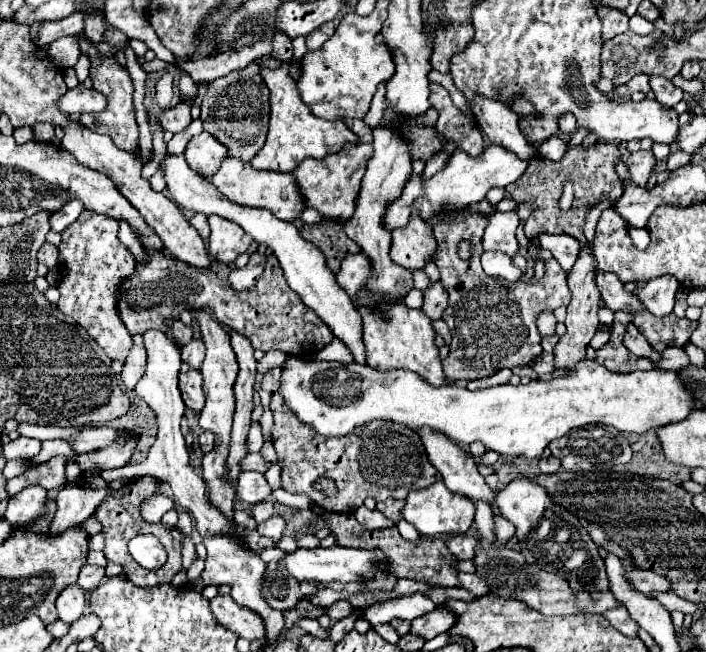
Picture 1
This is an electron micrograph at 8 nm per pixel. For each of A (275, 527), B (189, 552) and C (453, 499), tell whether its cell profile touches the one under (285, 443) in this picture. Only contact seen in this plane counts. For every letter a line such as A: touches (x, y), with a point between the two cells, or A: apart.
A: apart
B: apart
C: touches (420, 488)

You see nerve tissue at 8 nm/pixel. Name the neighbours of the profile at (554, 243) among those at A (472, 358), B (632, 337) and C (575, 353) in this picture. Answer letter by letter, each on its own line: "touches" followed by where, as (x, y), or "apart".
A: touches (560, 265)
B: apart
C: touches (576, 259)

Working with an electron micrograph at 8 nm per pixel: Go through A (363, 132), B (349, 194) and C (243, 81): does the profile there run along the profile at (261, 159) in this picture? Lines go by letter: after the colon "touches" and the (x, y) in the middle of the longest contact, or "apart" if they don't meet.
A: touches (351, 131)
B: touches (326, 156)
C: touches (269, 113)

